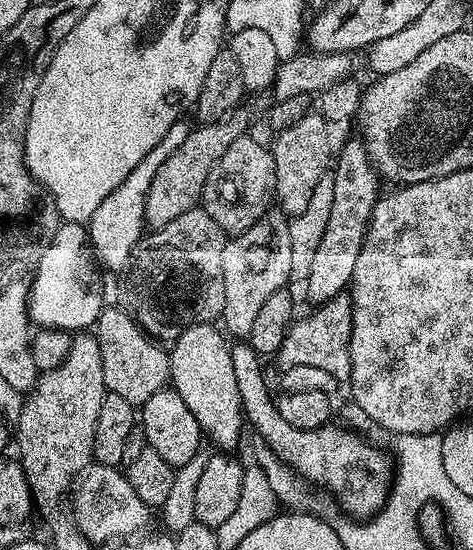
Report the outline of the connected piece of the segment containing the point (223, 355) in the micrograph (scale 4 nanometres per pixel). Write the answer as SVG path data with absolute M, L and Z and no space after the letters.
M208 324L188 327L179 337L174 338L168 349L170 385L180 395L180 399L184 399L184 403L188 403L188 411L192 411L192 415L196 415L196 423L202 428L205 440L207 442L215 441L222 448L219 450L222 451L234 451L238 440L242 437L242 429L244 430L242 400L240 390L236 388L236 374L232 368L230 347L231 342L224 336L223 330L213 324Z

